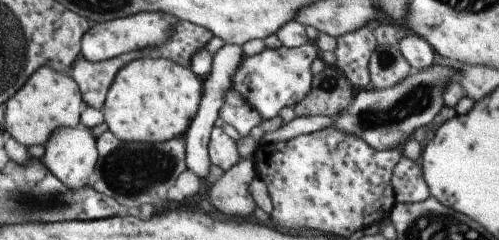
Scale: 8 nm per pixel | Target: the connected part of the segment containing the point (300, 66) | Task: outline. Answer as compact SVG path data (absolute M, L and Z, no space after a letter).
M312 41L296 48L265 48L259 54L244 56L233 75L231 89L237 91L244 103L257 111L262 120L269 119L283 107L294 106L307 95L312 82L309 65L315 57L319 57L319 52Z

